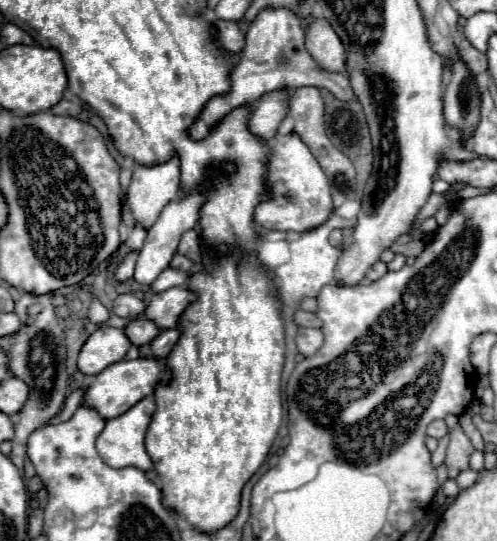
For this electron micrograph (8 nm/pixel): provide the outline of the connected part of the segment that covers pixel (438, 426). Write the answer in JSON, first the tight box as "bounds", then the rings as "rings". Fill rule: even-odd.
{"bounds":[426,421,448,439],"rings":[[[432,421],[430,425],[428,425],[428,429],[426,429],[426,435],[428,437],[434,437],[434,439],[442,439],[444,435],[448,433],[448,427],[446,427],[446,423],[444,421]]]}

